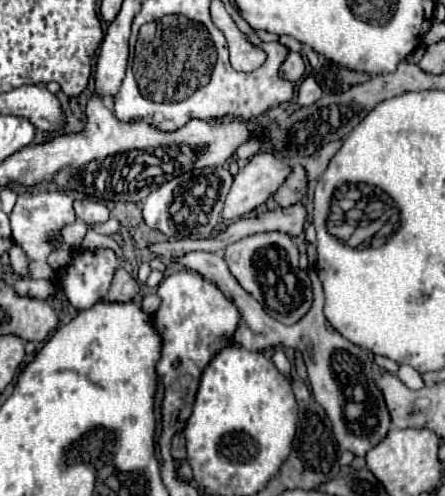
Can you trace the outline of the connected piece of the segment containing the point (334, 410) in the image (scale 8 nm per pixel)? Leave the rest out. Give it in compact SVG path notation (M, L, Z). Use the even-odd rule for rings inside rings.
M189 252L181 258L181 264L189 270L199 272L229 298L241 314L241 320L237 324L237 330L233 334L235 342L247 350L261 352L269 346L283 344L295 350L301 350L305 356L305 364L309 370L309 382L311 382L311 392L315 402L325 410L327 418L331 420L331 428L335 434L335 440L339 444L339 450L349 450L355 456L365 456L373 446L377 446L389 432L391 418L383 400L381 390L375 386L375 376L371 370L371 360L367 358L367 352L349 340L345 340L341 334L329 330L327 320L325 320L325 330L323 330L323 288L321 282L315 274L313 268L307 270L311 278L311 290L313 290L313 306L293 326L285 326L277 320L273 320L257 300L253 300L231 276L225 260L219 254L207 254L207 252Z

